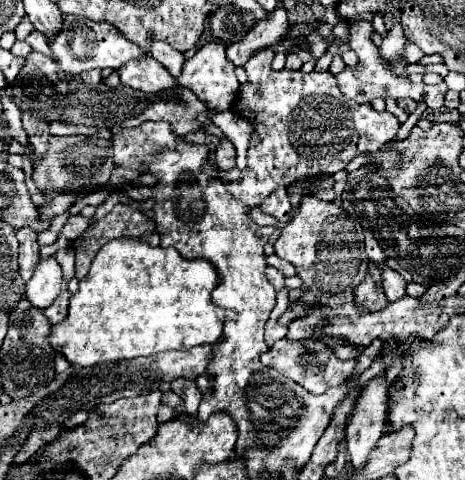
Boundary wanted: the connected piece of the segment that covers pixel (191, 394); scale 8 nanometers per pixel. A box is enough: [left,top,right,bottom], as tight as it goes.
[171,378,203,416]

